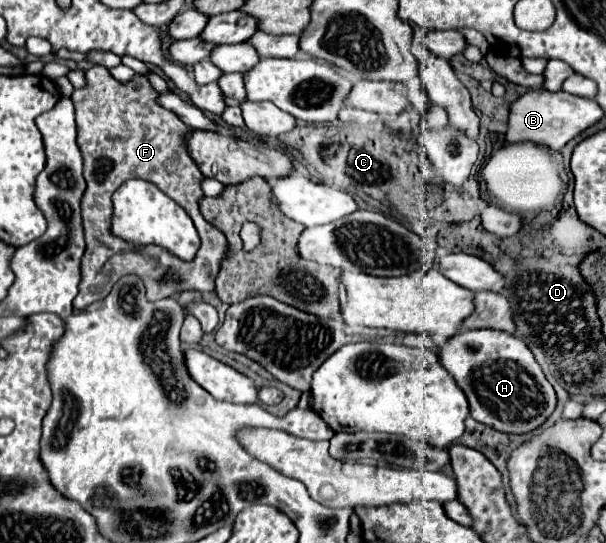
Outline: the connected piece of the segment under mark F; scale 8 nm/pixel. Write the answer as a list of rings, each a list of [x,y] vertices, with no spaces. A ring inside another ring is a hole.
[[[96,65],[86,71],[86,81],[86,87],[72,95],[78,123],[78,145],[84,155],[84,177],[88,183],[82,197],[86,253],[82,257],[82,281],[74,307],[82,311],[86,305],[104,299],[112,285],[124,275],[138,275],[144,281],[148,301],[160,301],[174,295],[174,291],[184,289],[214,291],[220,263],[228,257],[228,243],[224,233],[208,223],[198,207],[198,201],[204,197],[200,187],[204,175],[186,149],[186,135],[190,135],[192,129],[156,101],[158,93],[144,75],[134,75],[128,83],[120,83],[106,67]],[[134,177],[158,185],[158,189],[178,201],[190,215],[202,239],[202,247],[194,261],[186,263],[168,255],[168,267],[162,267],[158,265],[164,255],[160,249],[154,249],[152,253],[148,249],[134,249],[134,245],[126,245],[126,241],[118,241],[118,237],[110,233],[110,197],[126,179]]]

